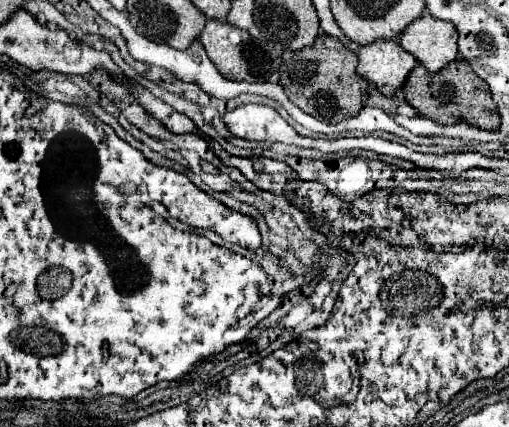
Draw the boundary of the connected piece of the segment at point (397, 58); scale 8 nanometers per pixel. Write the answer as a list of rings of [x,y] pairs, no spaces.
[[[376,40],[374,44],[360,46],[356,70],[384,96],[394,96],[406,84],[406,76],[416,64],[416,58],[396,40]]]

